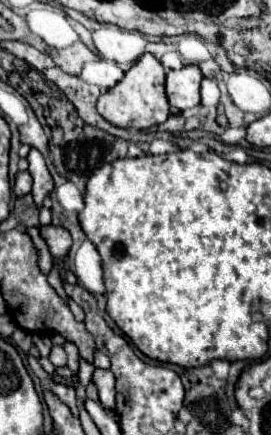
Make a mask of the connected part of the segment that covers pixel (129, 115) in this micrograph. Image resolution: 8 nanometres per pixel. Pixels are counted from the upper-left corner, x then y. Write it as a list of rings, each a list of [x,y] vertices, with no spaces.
[[[144,54],[114,88],[110,88],[106,94],[98,98],[98,112],[110,124],[120,128],[146,130],[150,126],[166,122],[166,118],[170,116],[170,104],[164,92],[164,78],[166,78],[164,66],[152,54]]]

